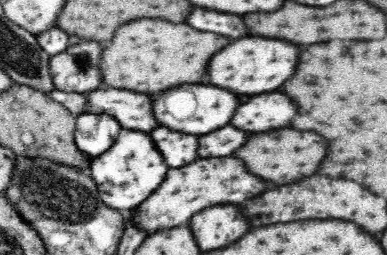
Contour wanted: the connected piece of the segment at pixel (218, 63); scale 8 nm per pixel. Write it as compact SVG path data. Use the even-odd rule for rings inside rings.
M247 36L225 46L219 54L211 58L209 80L211 84L227 88L235 94L275 92L279 86L283 86L283 82L287 82L295 74L297 64L299 64L299 46L275 38Z

